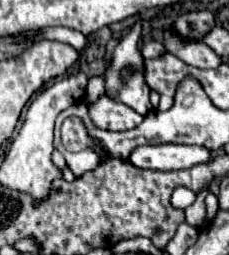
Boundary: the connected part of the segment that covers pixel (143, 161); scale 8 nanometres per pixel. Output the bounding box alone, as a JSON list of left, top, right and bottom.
[129,145,211,171]

